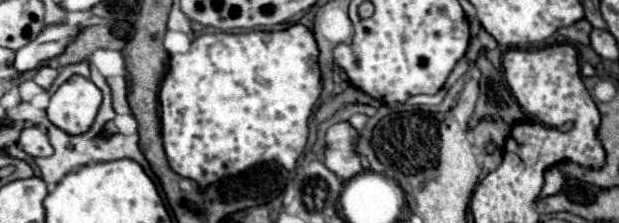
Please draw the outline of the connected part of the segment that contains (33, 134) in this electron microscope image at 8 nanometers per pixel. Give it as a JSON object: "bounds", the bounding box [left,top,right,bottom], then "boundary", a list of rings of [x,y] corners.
{"bounds":[19,126,53,156],"boundary":[[[25,126],[21,130],[21,138],[19,138],[19,146],[23,152],[27,152],[29,156],[51,156],[53,148],[49,144],[47,134],[37,128],[37,126]]]}

